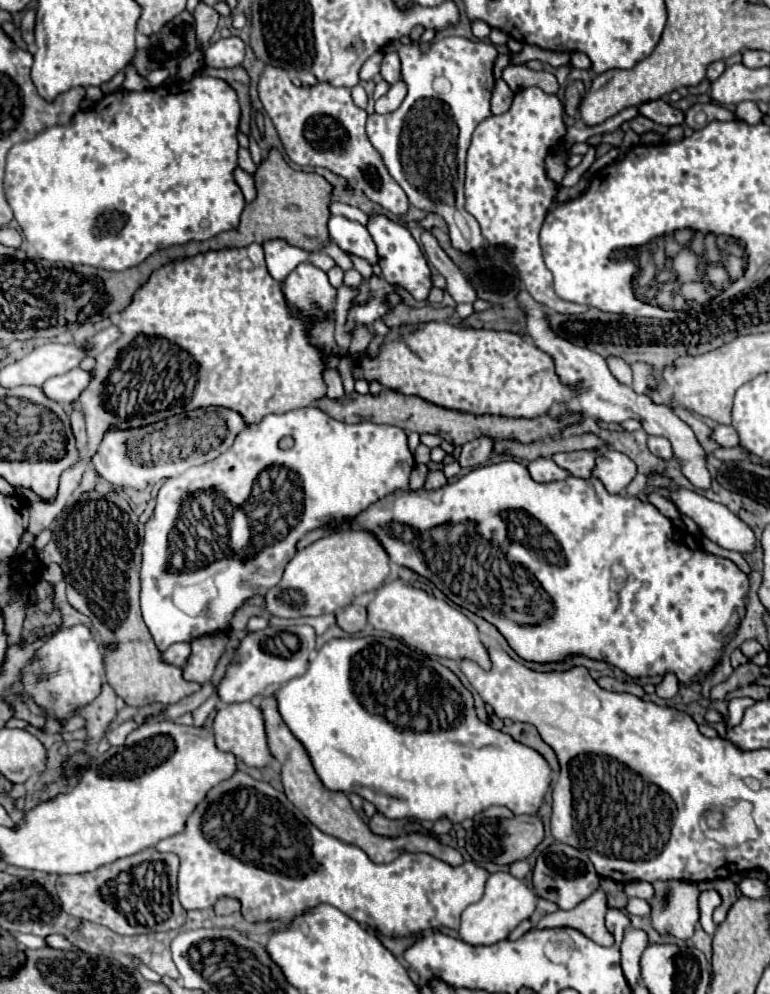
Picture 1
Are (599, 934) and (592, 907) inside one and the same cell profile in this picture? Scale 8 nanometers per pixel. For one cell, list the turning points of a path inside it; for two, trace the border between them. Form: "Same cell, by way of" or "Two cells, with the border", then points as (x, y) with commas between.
Same cell, by way of (599, 931)

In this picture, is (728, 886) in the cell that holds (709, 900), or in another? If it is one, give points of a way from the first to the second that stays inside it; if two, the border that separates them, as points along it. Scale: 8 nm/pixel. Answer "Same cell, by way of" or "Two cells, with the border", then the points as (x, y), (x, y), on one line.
Two cells, with the border (707, 888), (718, 892), (722, 899), (722, 903), (713, 913), (713, 921), (716, 926)

